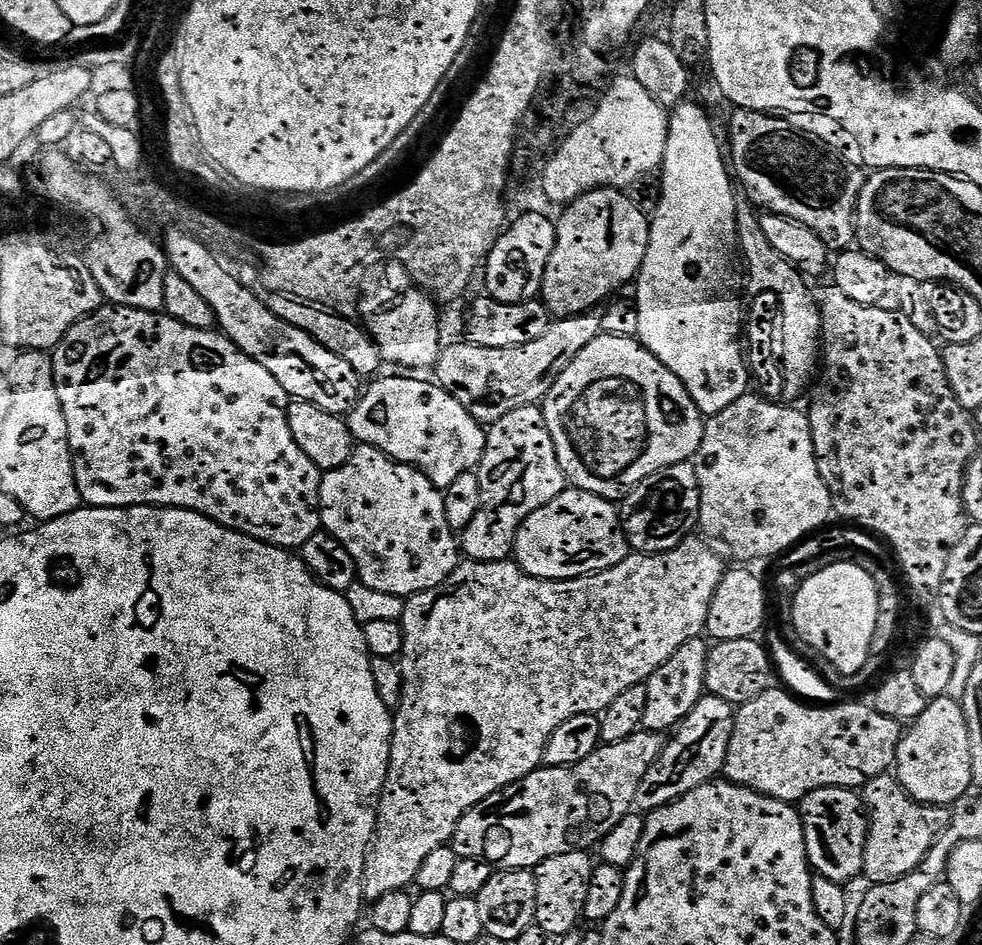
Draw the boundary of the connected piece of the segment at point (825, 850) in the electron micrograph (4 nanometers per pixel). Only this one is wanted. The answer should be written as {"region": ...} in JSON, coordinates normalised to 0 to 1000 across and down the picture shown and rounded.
{"region":[[[866,834],[829,836],[814,847],[813,858],[828,924],[845,929],[845,933],[867,937],[867,931],[879,924],[884,890],[884,866],[877,839]]]}

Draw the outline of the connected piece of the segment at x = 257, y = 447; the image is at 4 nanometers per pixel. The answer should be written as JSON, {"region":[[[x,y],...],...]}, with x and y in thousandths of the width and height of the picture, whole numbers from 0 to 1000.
{"region":[[[107,324],[101,326],[96,332],[89,334],[87,339],[79,340],[66,353],[63,362],[57,365],[55,371],[52,374],[52,379],[53,386],[55,387],[55,404],[59,413],[59,425],[63,425],[63,438],[67,442],[67,455],[69,456],[69,467],[71,468],[71,476],[73,477],[75,506],[81,520],[81,528],[87,534],[96,538],[140,538],[141,535],[149,535],[150,538],[188,538],[195,542],[206,544],[226,557],[237,559],[239,563],[245,563],[255,569],[266,571],[268,576],[277,576],[281,580],[292,580],[294,582],[304,582],[309,576],[316,574],[316,569],[320,569],[322,563],[327,562],[326,510],[328,501],[324,493],[320,493],[320,489],[316,489],[316,485],[312,485],[312,480],[308,480],[308,476],[303,476],[303,468],[299,468],[299,463],[295,459],[292,433],[295,426],[293,415],[287,413],[287,408],[283,408],[283,400],[279,400],[279,396],[275,396],[275,392],[271,392],[271,387],[263,387],[263,383],[259,383],[259,379],[252,377],[231,356],[220,349],[198,349],[170,332],[160,332],[150,330],[149,328],[136,328],[135,326],[123,326],[121,324]]]}

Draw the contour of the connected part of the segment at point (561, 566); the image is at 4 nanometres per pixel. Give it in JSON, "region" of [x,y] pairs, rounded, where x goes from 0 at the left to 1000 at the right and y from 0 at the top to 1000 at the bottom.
{"region":[[[579,515],[564,531],[544,540],[525,566],[524,596],[535,607],[549,614],[584,614],[629,599],[642,587],[628,534],[603,521]]]}

